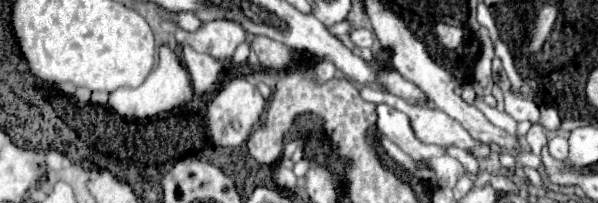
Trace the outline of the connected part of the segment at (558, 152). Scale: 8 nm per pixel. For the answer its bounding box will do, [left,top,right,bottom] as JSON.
[548,134,568,162]

